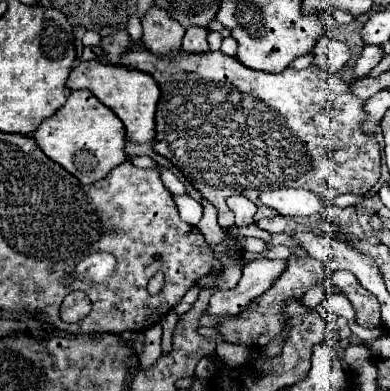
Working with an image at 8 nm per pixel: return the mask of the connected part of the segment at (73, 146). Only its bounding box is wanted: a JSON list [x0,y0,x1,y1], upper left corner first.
[34,90,126,184]

